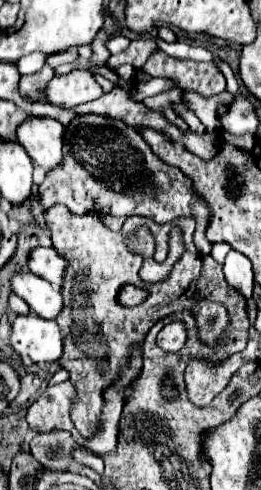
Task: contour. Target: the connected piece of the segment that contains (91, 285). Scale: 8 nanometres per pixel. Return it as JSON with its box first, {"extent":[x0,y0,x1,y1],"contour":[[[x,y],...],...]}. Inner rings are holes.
{"extent":[44,205,230,439],"contour":[[[62,205],[50,207],[44,219],[46,219],[46,227],[50,229],[52,247],[64,259],[68,259],[64,285],[62,285],[66,309],[58,317],[58,325],[64,333],[64,353],[58,363],[60,367],[70,371],[70,381],[78,387],[80,403],[74,403],[74,411],[72,411],[74,425],[82,437],[90,439],[96,435],[100,427],[100,415],[104,407],[102,393],[110,387],[110,383],[114,383],[120,377],[122,369],[128,367],[132,349],[142,347],[144,337],[150,331],[152,323],[172,313],[188,309],[194,317],[202,317],[204,331],[208,331],[210,317],[220,317],[220,323],[218,323],[220,329],[214,331],[218,339],[218,335],[228,327],[230,317],[224,305],[196,297],[196,279],[200,275],[202,263],[200,263],[200,253],[192,243],[194,219],[180,219],[180,221],[176,219],[174,225],[180,227],[186,249],[182,257],[176,261],[170,277],[154,285],[144,283],[138,277],[142,257],[132,255],[132,251],[126,247],[126,237],[140,227],[150,229],[156,239],[154,259],[164,261],[168,257],[168,239],[174,225],[158,225],[146,217],[130,217],[122,225],[122,229],[114,233],[108,227],[102,227],[102,223],[98,223],[98,215],[74,215],[66,211],[66,207]],[[130,283],[136,287],[144,287],[148,291],[148,297],[138,307],[124,307],[118,301],[120,289]]]}

